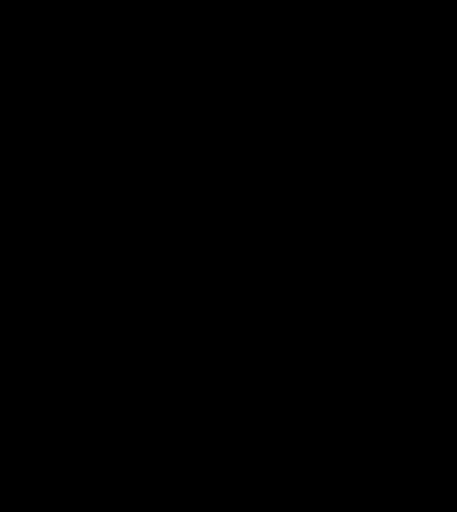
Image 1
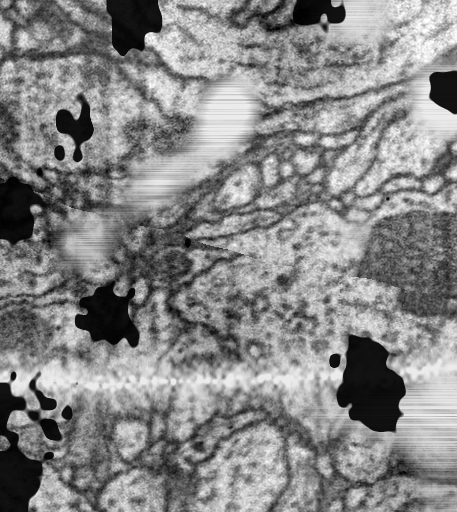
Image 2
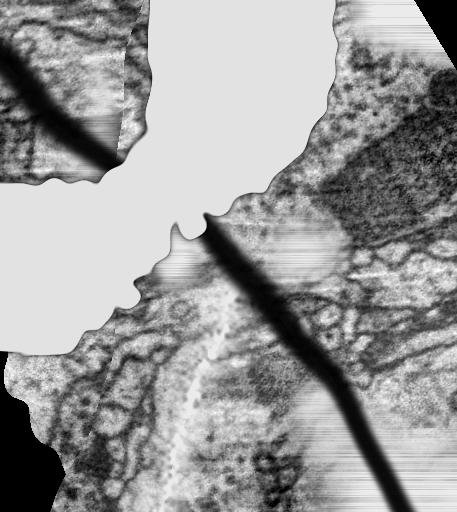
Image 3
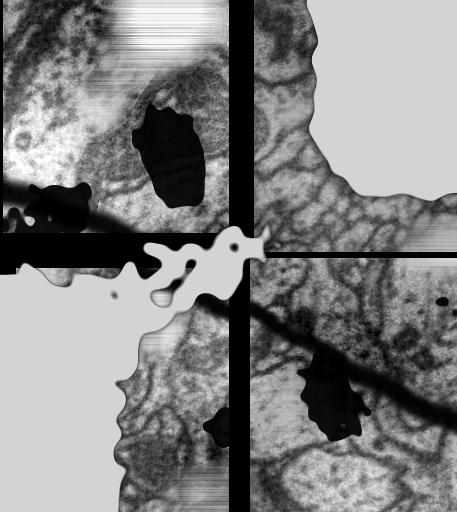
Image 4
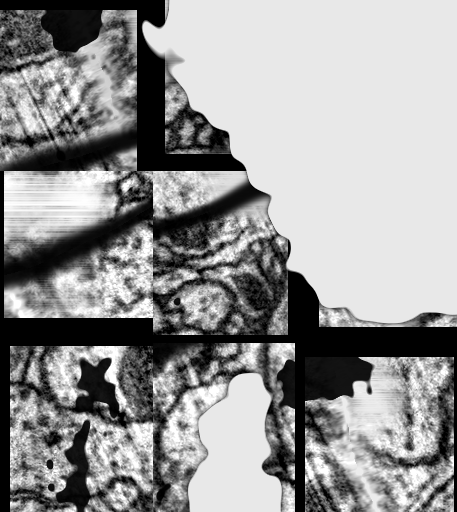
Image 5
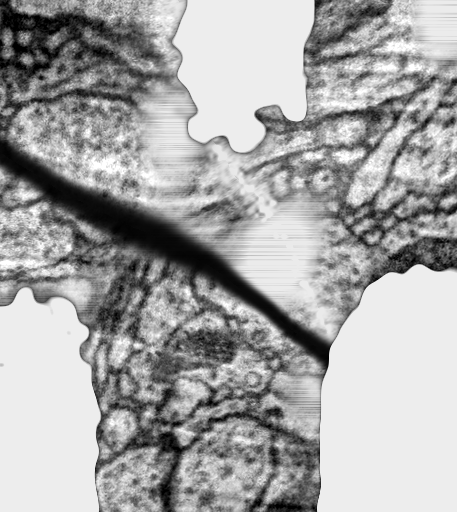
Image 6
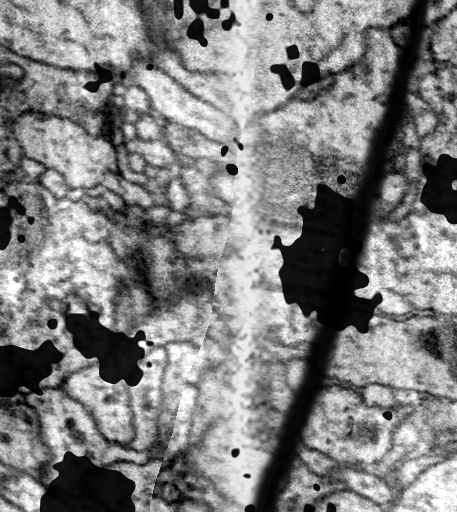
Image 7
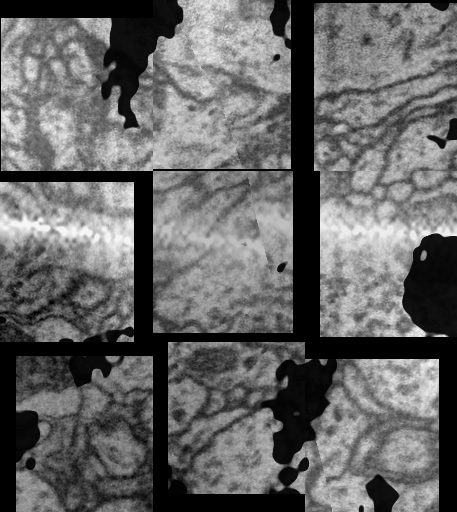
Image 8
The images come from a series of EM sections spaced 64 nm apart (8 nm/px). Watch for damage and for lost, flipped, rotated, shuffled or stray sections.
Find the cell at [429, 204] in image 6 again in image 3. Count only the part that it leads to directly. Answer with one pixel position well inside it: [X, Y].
[395, 251]

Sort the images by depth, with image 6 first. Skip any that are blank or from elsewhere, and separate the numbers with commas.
6, 2, 8, 3, 7, 5, 4

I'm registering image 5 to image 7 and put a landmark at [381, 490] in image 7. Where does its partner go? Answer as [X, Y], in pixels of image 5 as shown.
[173, 280]

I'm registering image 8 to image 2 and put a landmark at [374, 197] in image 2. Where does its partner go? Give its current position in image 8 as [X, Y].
[405, 185]

